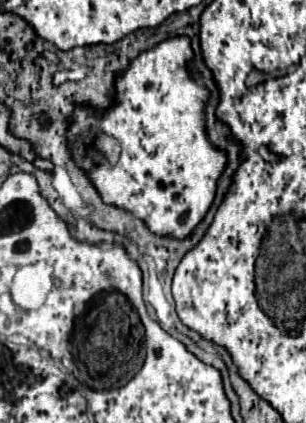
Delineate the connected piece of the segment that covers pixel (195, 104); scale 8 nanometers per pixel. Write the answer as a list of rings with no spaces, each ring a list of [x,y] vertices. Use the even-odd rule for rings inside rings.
[[[178,35],[164,39],[156,47],[142,51],[128,63],[128,69],[114,79],[114,107],[102,113],[96,113],[88,105],[76,105],[68,121],[72,129],[66,129],[66,135],[78,135],[80,125],[90,125],[90,121],[100,121],[104,125],[104,133],[114,137],[122,151],[118,163],[110,167],[106,161],[88,161],[82,163],[82,169],[90,177],[92,185],[102,195],[106,205],[114,205],[118,209],[130,211],[136,215],[154,235],[162,237],[178,237],[186,239],[196,229],[196,225],[204,219],[210,205],[214,203],[216,185],[226,169],[226,153],[208,139],[206,133],[206,105],[210,99],[210,91],[204,83],[196,81],[190,71],[190,61],[194,59],[194,51],[190,45],[190,37]]]

